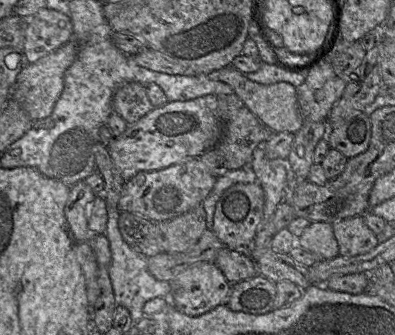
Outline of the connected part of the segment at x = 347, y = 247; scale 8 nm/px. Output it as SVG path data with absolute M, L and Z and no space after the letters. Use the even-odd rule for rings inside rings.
M363 215L350 217L332 224L342 257L365 254L379 244L379 238L366 225Z

